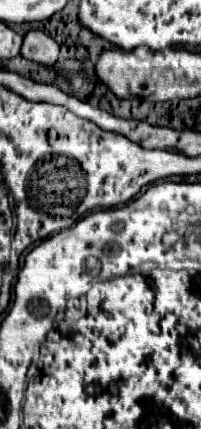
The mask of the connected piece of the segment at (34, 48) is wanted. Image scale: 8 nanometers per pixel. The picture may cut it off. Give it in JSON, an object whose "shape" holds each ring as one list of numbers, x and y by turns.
{"shape":[[29,31,23,39,21,55,29,61,35,61,39,65,55,65,59,59,59,45,41,31]]}

